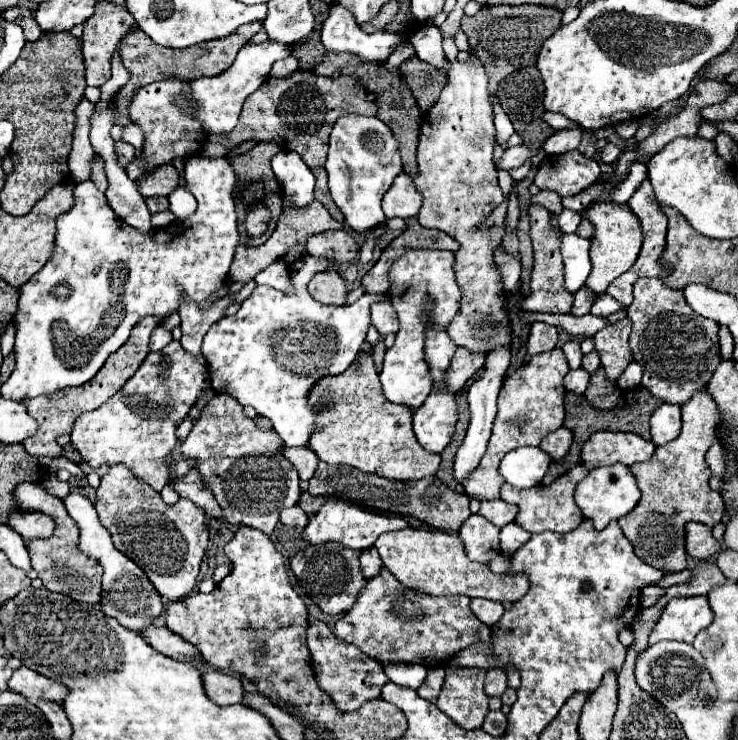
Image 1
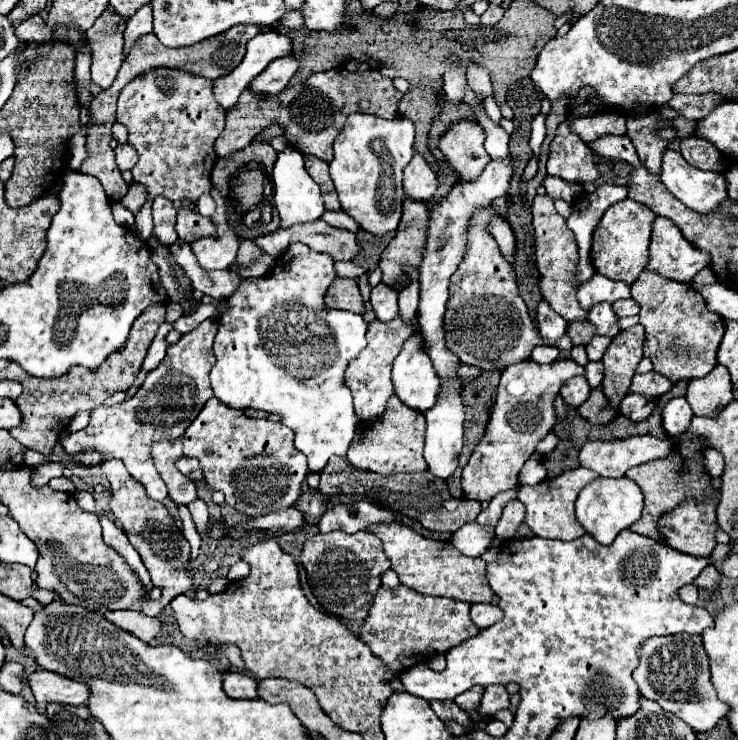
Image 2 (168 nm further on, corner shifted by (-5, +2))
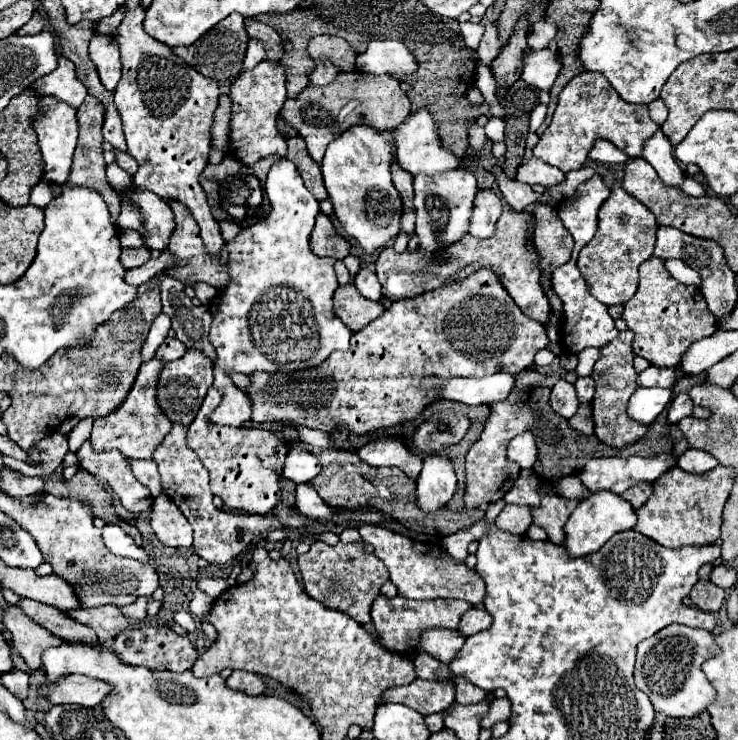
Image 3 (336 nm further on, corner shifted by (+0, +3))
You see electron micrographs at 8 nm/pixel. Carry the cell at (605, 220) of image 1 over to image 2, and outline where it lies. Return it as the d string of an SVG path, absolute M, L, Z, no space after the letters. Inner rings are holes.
M631 198L609 206L593 234L593 246L591 246L593 268L611 280L625 280L629 284L635 282L647 262L647 248L649 248L653 218L655 214L647 206Z

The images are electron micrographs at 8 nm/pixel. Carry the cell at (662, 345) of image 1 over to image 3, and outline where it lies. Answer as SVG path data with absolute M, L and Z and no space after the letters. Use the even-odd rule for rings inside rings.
M650 257L640 265L640 285L636 295L624 305L622 319L634 333L634 355L644 357L656 367L676 369L682 353L694 341L716 333L716 321L712 313L708 313L706 301L704 297L700 297L700 291L696 287L676 283L676 279L672 279L664 269L664 261L658 257Z

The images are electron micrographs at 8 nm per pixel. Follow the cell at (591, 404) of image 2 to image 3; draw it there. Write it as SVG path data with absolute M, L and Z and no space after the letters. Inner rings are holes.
M580 405L576 415L568 419L568 425L574 431L580 431L584 435L592 435L594 433L594 423L592 423L592 409L590 409L590 405Z

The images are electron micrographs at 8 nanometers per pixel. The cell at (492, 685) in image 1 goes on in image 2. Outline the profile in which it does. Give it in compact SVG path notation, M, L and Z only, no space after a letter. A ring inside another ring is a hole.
M491 684L485 688L483 702L481 702L481 714L495 714L501 708L509 708L509 692L501 684Z

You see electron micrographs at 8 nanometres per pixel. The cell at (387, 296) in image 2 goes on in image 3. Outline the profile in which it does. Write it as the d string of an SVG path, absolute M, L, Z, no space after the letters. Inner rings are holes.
M362 267L362 269L356 273L354 285L356 285L356 289L358 289L366 299L372 299L372 301L380 301L380 299L382 299L380 281L378 281L376 273L370 271L368 267Z

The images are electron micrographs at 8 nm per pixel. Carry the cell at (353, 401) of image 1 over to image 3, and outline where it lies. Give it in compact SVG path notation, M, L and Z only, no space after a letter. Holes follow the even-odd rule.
M382 437L360 447L358 457L372 467L400 467L410 479L418 479L422 471L422 459L396 437Z

